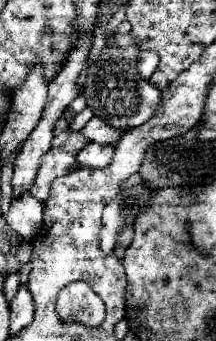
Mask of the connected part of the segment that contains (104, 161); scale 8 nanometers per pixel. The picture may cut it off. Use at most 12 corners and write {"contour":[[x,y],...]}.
{"contour":[[88,143],[76,157],[82,169],[104,169],[114,147]]}

